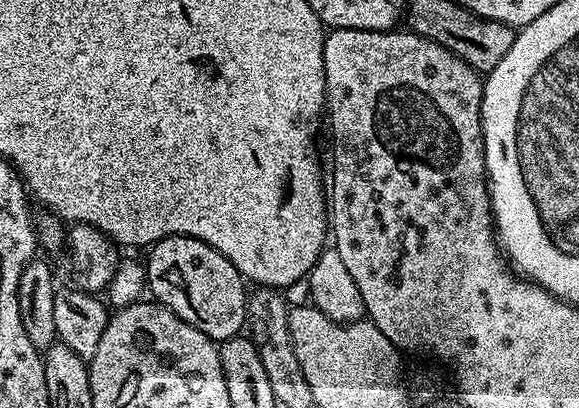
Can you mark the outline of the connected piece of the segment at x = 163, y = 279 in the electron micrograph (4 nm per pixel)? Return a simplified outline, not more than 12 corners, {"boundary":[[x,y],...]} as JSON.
{"boundary":[[158,239],[146,290],[212,341],[247,323],[249,291],[217,249]]}

